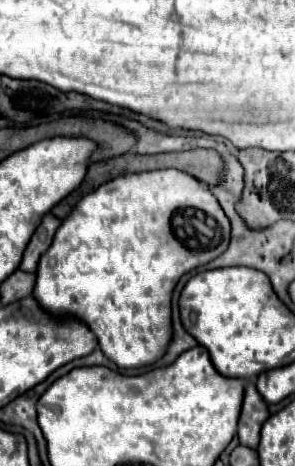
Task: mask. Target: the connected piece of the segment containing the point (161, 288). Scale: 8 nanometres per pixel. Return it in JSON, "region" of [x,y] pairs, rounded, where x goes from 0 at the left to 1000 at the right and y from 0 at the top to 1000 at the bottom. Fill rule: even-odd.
{"region":[[[607,365],[397,378],[281,421],[207,476],[180,524],[125,567],[112,635],[180,682],[254,682],[295,695],[342,755],[403,790],[505,785],[559,760],[580,725],[580,627],[600,601],[756,545],[769,524],[776,472],[688,391]]]}

